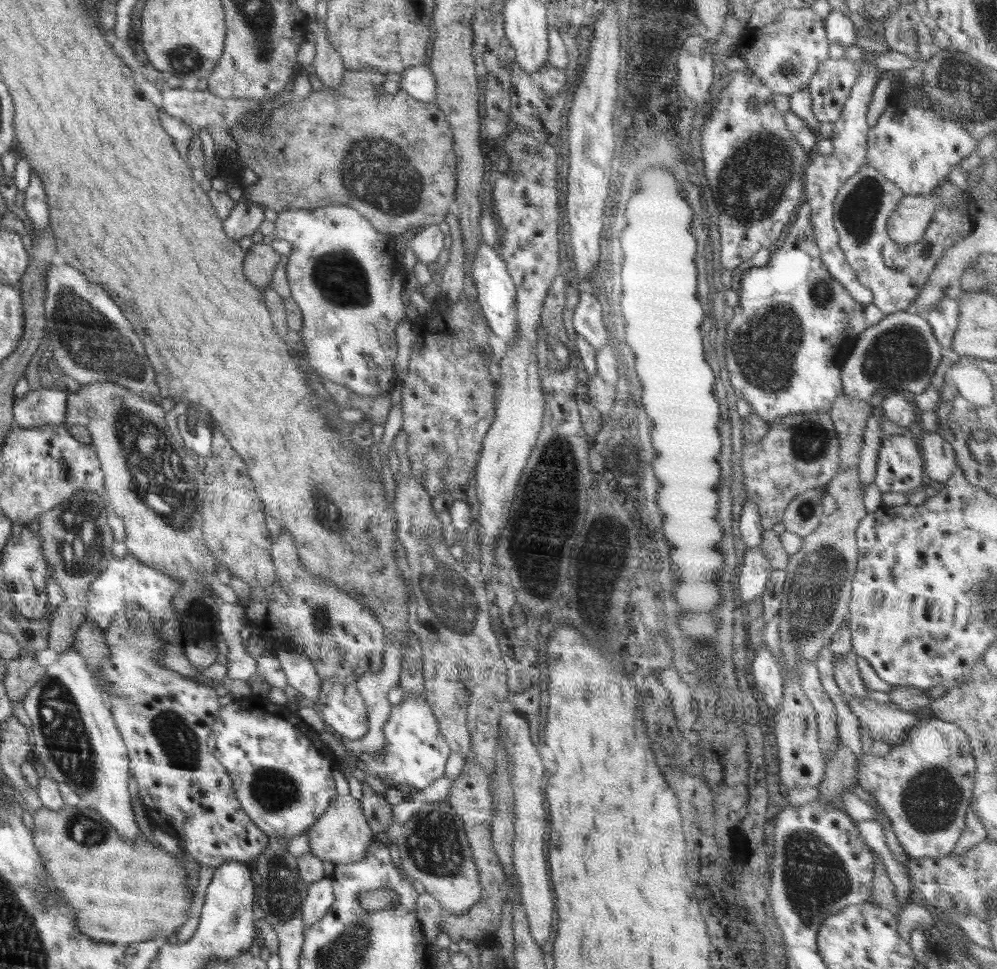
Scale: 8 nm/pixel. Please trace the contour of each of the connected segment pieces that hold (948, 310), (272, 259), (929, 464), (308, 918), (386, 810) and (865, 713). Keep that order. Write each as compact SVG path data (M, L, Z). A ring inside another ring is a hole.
M941 298L925 315L940 346L950 350L959 319L959 301Z
M256 243L244 255L244 276L250 284L265 292L271 286L272 274L280 262L280 254L266 243Z
M924 432L922 440L917 443L924 459L923 469L927 480L935 480L944 483L950 479L958 467L952 445L944 438L941 438L936 432Z
M322 878L307 888L308 896L302 904L302 924L308 928L328 913L335 897L331 878Z
M361 782L363 795L361 805L363 813L368 821L368 826L372 829L372 833L386 832L394 824L392 820L392 805L388 803L386 797L381 797L368 786L368 783Z
M848 697L846 698L849 710L858 717L863 729L870 732L874 740L885 740L891 748L900 746L907 738L907 732L921 722L920 716L916 711L900 710L893 704L879 703L874 699Z

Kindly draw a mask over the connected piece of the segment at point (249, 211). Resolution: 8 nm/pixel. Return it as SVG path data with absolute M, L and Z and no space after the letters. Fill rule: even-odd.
M242 195L232 212L223 220L223 229L228 238L238 241L244 236L251 237L264 221L265 209L247 200Z

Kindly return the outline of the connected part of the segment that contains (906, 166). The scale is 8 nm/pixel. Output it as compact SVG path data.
M895 91L878 122L868 131L867 137L866 165L878 170L898 188L901 188L904 196L931 194L944 180L947 180L948 174L962 160L974 152L978 143L969 132L962 128L961 124L945 119L935 110L924 111L920 106L914 106L908 99L904 99L902 94Z

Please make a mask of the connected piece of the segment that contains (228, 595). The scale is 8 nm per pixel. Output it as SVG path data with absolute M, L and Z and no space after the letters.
M96 382L80 386L74 394L67 394L67 411L63 426L70 428L80 424L90 432L91 443L103 463L107 501L110 503L109 507L124 523L126 538L123 543L129 554L156 570L168 573L181 584L201 575L221 601L240 604L232 587L221 583L217 577L216 559L204 540L204 520L201 514L205 493L203 471L193 453L175 442L165 421L165 414L157 400L146 402L140 394L130 394L122 385Z

